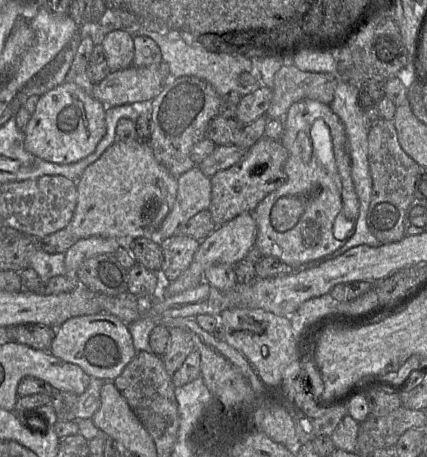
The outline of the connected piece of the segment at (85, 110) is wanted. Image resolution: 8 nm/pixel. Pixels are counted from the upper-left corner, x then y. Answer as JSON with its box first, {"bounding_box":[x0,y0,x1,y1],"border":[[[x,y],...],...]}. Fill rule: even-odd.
{"bounding_box":[24,82,106,164],"border":[[[70,82],[38,96],[24,133],[26,151],[44,161],[71,164],[92,154],[106,133],[105,106]]]}

